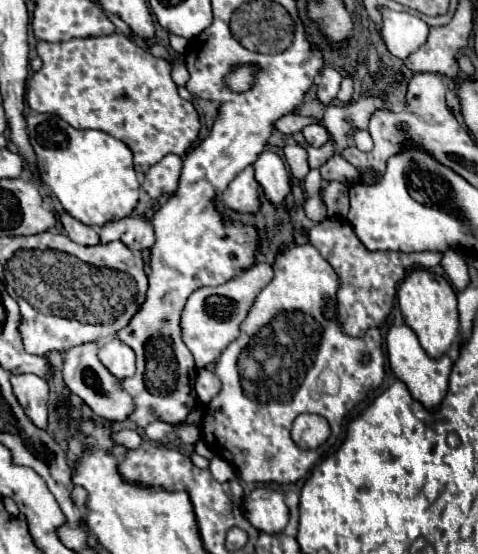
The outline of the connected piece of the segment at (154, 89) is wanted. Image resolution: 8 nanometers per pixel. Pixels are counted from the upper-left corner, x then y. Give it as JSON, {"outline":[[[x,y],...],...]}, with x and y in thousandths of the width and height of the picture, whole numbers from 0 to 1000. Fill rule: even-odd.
{"outline":[[[238,58],[230,65],[201,69],[155,69],[121,79],[79,79],[79,101],[88,105],[88,126],[71,130],[59,144],[54,184],[71,202],[117,206],[146,227],[180,235],[213,235],[251,256],[259,256],[280,278],[280,307],[297,314],[339,289],[347,278],[387,280],[418,242],[418,213],[402,184],[372,173],[372,159],[356,137],[360,116],[351,108],[326,105],[268,65]]]}

